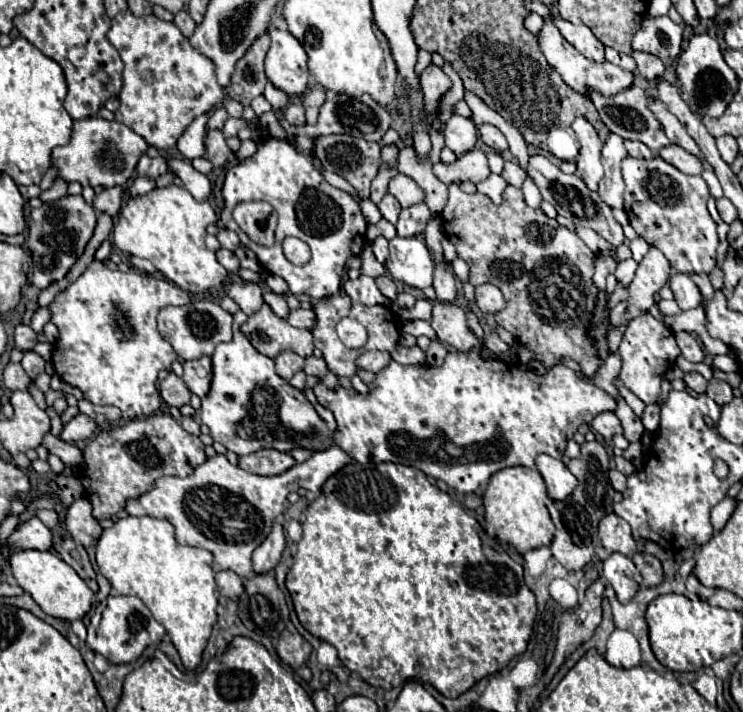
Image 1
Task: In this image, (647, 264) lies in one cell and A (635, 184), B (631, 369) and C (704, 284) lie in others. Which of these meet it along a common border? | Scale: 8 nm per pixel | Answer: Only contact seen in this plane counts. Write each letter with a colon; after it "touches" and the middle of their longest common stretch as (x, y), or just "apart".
A: touches (663, 254)
B: touches (638, 316)
C: apart

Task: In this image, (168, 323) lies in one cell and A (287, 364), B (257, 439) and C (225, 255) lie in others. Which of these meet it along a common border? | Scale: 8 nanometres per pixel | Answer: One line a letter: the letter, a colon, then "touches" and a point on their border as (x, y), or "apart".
A: apart
B: touches (224, 341)
C: apart

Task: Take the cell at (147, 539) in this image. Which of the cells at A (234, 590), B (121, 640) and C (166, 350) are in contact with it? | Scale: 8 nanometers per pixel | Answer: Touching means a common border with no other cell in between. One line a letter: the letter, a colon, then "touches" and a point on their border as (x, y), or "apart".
A: touches (216, 584)
B: touches (145, 607)
C: apart

